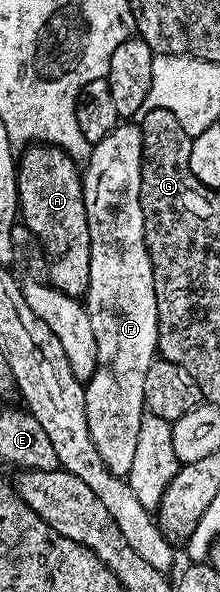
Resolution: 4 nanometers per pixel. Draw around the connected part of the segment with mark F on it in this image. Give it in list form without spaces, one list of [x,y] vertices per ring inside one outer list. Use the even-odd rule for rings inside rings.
[[[123,121],[100,143],[94,144],[91,156],[85,160],[83,176],[83,200],[85,213],[89,221],[89,241],[91,242],[91,256],[89,257],[89,289],[85,296],[85,306],[89,313],[89,322],[93,325],[93,337],[97,337],[97,369],[93,377],[86,380],[83,392],[85,393],[85,415],[89,421],[89,435],[93,437],[93,445],[97,453],[101,453],[101,461],[109,469],[109,473],[126,477],[133,469],[133,456],[137,450],[137,437],[141,433],[141,421],[145,414],[145,373],[149,373],[149,365],[157,357],[159,349],[159,322],[157,321],[157,297],[155,296],[155,282],[153,281],[153,264],[147,252],[145,241],[145,217],[141,209],[141,165],[143,164],[143,132],[134,122]]]

